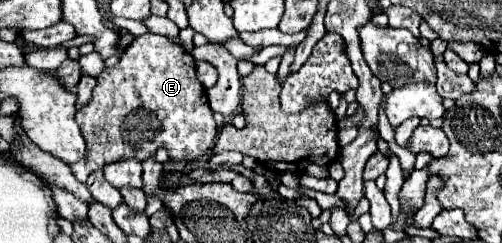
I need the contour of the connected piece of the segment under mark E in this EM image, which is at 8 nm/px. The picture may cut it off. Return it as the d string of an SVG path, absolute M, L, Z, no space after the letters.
M154 33L136 37L126 47L120 61L98 75L98 85L94 87L92 99L76 113L76 123L80 125L82 137L86 141L86 155L78 163L70 165L72 173L80 183L86 183L90 173L106 167L108 163L130 157L144 161L152 157L160 147L168 149L170 159L174 161L194 161L202 157L208 149L212 149L218 133L212 109L208 107L208 99L204 99L204 95L206 89L196 77L196 61L188 51L170 43L168 37Z

